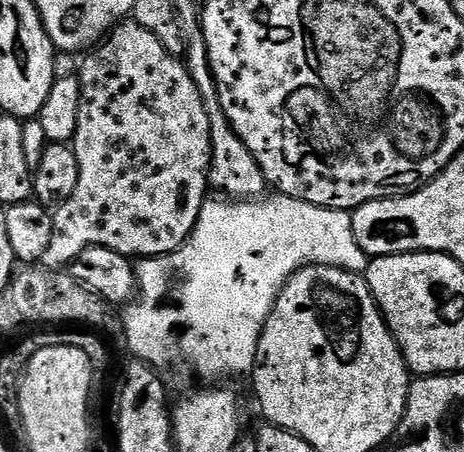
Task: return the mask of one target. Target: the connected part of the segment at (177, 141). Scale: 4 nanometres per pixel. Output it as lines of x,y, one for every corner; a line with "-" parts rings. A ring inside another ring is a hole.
133,20
124,21
116,26
107,35
105,41
96,45
87,56
87,59
82,59
77,73
79,80
79,111
77,112
77,128
73,139
73,149
79,165
77,188
73,188
73,196
69,196
69,200
65,200
65,204
61,204
54,211
53,240
49,240
49,248
45,252
42,261
48,267
63,268
74,262
76,256
81,252
85,252
87,246
113,248
113,252
121,252
126,258
132,260
156,258
162,254
171,254
193,232
193,228
197,224
197,216
209,194
211,129
209,128
209,116
205,112
205,104
201,100
201,92
197,88
193,76
187,71
186,65
176,55
169,53
161,44
161,40
157,40
157,36
153,36
153,32
141,28

